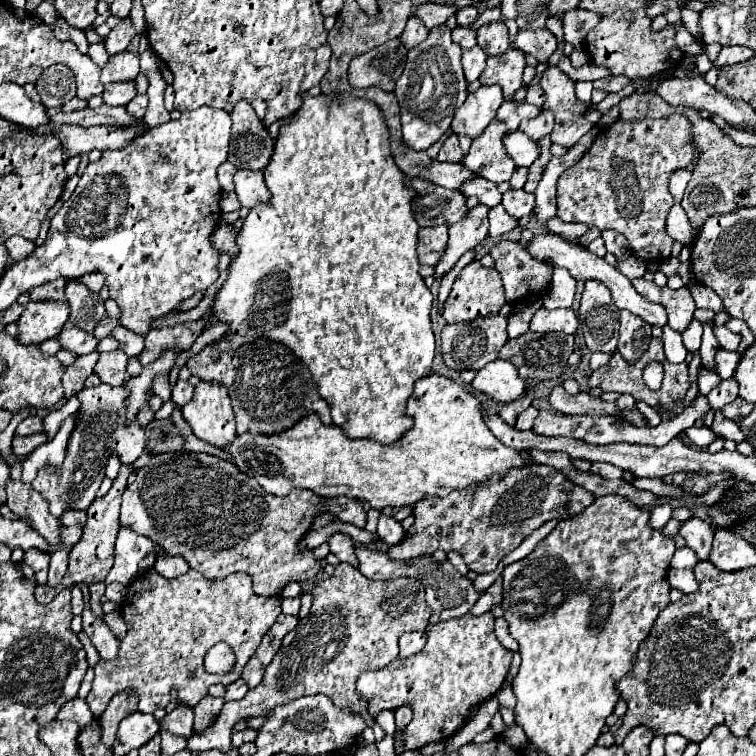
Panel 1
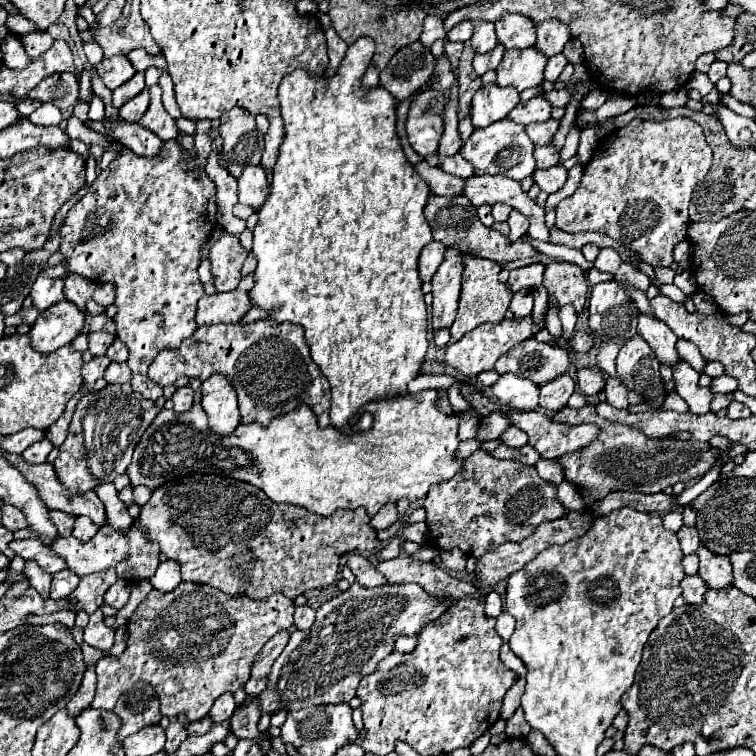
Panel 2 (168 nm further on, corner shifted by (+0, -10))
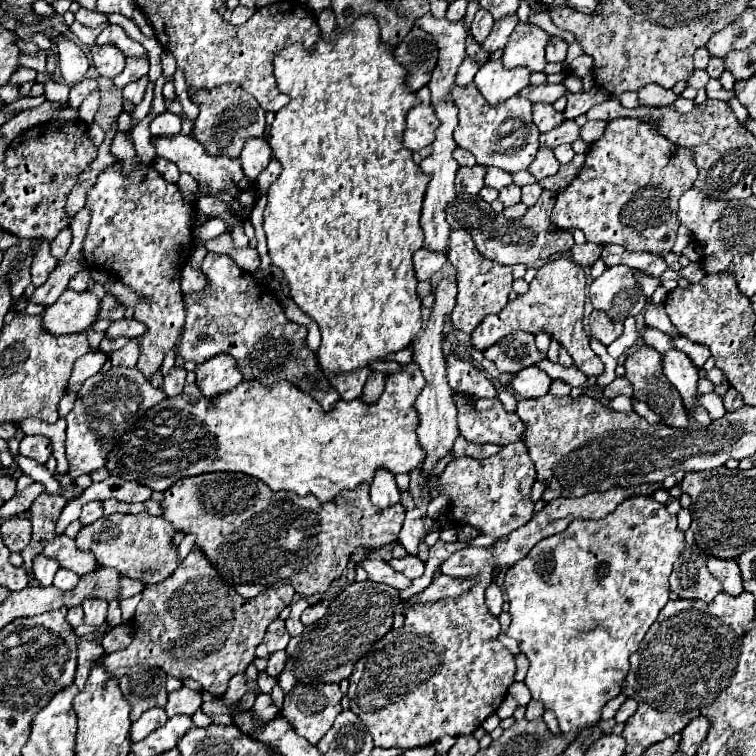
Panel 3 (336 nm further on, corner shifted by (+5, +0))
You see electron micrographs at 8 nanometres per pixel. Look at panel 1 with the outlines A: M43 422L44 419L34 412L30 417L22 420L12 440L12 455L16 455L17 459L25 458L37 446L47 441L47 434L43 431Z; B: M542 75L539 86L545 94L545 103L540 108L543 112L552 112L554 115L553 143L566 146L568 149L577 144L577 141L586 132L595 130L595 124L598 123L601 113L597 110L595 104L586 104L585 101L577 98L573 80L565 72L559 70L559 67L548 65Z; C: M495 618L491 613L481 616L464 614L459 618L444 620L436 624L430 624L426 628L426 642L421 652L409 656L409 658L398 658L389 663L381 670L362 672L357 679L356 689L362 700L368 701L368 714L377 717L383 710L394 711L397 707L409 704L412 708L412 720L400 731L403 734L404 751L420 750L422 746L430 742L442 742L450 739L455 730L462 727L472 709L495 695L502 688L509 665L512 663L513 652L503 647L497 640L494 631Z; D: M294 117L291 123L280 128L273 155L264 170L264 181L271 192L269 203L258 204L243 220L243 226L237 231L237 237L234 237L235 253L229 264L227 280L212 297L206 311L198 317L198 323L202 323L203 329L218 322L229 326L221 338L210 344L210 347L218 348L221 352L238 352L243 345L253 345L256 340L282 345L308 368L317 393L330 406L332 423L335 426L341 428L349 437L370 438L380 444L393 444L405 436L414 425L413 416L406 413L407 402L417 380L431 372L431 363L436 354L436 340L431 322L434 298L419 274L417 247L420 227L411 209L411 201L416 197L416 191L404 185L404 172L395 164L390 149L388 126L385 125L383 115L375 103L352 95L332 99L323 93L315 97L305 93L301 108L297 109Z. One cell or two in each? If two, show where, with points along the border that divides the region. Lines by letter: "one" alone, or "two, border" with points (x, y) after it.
A: two, border (44, 431), (28, 435), (15, 435)
B: one
C: one
D: one

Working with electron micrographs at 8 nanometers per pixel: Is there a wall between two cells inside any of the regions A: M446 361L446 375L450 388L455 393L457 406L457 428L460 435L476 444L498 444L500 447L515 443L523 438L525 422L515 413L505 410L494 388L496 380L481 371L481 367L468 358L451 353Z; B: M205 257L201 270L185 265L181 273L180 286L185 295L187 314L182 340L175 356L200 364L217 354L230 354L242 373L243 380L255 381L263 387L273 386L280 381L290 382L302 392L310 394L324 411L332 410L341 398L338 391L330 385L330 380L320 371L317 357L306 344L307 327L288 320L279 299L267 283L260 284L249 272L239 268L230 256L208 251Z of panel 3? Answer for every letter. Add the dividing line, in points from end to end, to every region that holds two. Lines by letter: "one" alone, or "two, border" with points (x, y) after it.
A: two, border (455, 393), (458, 392), (477, 398), (497, 399)
B: two, border (200, 271), (207, 279), (208, 287), (202, 293), (185, 295)

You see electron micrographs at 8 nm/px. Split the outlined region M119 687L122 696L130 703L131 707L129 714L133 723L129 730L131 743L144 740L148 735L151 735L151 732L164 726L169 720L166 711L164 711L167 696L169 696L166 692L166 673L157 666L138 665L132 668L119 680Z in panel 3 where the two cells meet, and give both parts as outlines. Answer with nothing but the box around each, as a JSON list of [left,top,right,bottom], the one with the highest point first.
[[119,665,167,722],[129,708,169,743]]

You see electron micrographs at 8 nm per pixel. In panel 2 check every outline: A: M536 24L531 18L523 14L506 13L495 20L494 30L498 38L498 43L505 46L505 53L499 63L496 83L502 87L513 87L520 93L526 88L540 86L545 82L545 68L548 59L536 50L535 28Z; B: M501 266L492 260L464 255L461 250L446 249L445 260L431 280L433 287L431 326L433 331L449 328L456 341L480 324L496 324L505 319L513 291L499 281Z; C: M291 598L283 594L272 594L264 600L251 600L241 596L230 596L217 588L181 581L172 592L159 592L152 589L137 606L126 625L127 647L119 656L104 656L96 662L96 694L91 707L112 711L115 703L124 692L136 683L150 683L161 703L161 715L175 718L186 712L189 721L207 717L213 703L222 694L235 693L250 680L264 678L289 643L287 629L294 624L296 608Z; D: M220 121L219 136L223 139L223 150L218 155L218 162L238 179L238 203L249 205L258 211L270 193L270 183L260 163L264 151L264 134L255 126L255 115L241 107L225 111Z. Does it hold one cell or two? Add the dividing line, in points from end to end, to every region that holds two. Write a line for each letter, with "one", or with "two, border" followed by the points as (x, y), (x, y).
A: two, border (534, 47), (524, 46), (522, 48), (510, 47), (506, 49)
B: two, border (464, 255), (461, 258), (462, 275), (458, 306), (450, 329)
C: two, border (286, 630), (280, 629), (277, 631), (256, 653), (250, 668), (250, 677)
D: two, border (259, 163), (247, 165), (241, 171), (238, 179)

